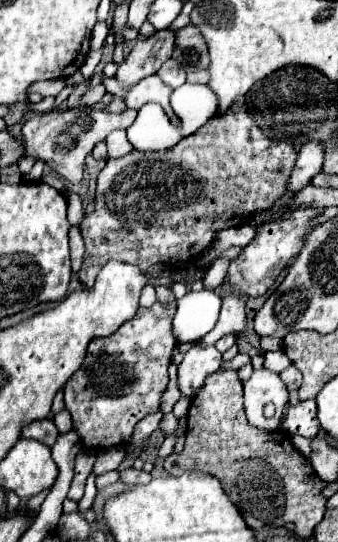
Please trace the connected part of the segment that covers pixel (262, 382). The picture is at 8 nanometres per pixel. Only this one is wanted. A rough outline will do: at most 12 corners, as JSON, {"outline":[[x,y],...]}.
{"outline":[[261,368],[243,384],[249,424],[273,432],[287,388]]}

